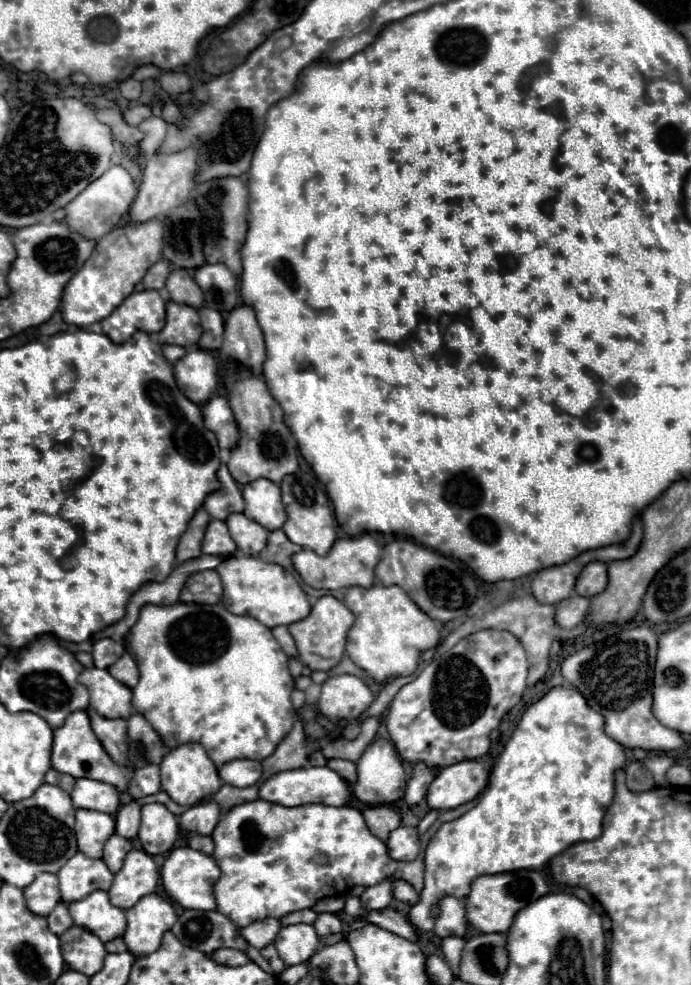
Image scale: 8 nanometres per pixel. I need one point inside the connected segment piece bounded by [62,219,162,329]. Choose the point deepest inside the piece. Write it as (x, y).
(129, 252)

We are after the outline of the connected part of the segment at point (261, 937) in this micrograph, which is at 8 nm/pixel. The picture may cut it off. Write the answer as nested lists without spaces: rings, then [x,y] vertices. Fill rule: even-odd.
[[[264,919],[264,921],[254,921],[252,925],[242,927],[240,937],[244,937],[244,941],[248,941],[250,947],[262,949],[274,941],[274,937],[280,929],[282,929],[282,925],[278,919]]]

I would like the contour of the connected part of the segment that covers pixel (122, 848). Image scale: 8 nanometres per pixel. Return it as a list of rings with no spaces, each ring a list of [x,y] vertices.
[[[116,833],[106,841],[104,845],[104,857],[102,861],[108,865],[108,869],[112,869],[112,873],[118,873],[120,871],[120,865],[124,863],[124,857],[132,851],[132,843],[118,837]]]

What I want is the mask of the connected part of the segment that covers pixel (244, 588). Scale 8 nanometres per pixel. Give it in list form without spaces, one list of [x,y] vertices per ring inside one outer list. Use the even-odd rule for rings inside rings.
[[[228,557],[216,567],[216,571],[224,585],[222,603],[230,613],[256,617],[262,625],[268,625],[270,629],[276,625],[292,625],[308,617],[310,613],[310,603],[300,583],[280,565],[264,563],[260,561],[260,557]]]

